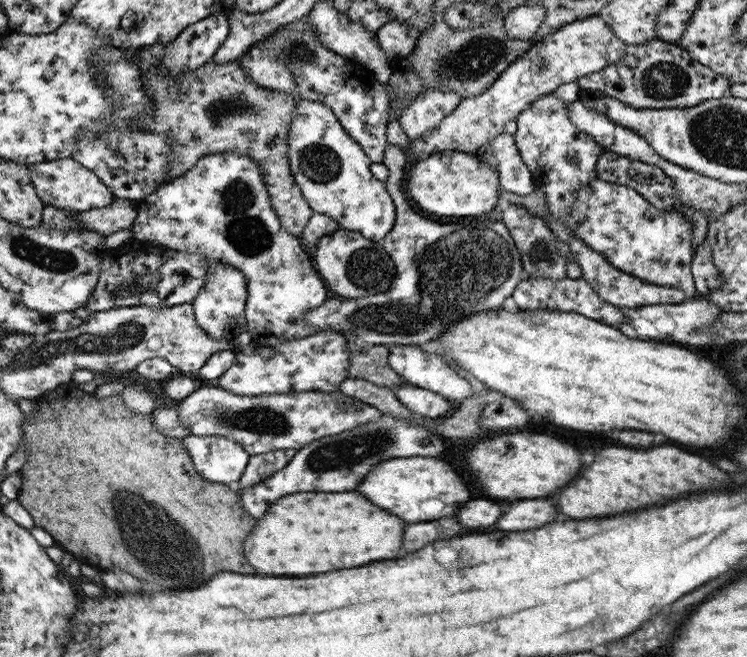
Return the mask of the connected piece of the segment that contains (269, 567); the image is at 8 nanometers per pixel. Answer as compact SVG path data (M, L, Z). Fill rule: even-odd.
M290 494L288 498L280 498L280 502L276 502L276 506L268 510L268 514L264 514L260 526L244 544L244 550L248 550L248 562L252 562L252 566L256 566L260 574L308 576L396 558L402 548L402 534L404 522L382 510L380 506L374 506L362 494Z

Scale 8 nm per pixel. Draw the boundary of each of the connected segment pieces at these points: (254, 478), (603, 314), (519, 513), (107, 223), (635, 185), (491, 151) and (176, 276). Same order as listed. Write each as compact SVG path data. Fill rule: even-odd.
M282 449L251 456L243 476L236 482L235 487L240 490L259 484L271 474L285 469L297 452L296 449Z
M524 277L520 281L514 292L511 294L519 310L561 310L562 312L577 312L588 318L598 320L604 324L625 328L627 322L626 315L621 307L614 306L596 294L593 286L582 277L571 279L569 277L562 280L550 280L549 278Z
M520 500L502 514L498 528L508 532L522 532L546 526L558 520L558 510L552 500Z
M114 199L108 206L96 207L75 216L75 221L86 230L98 232L103 236L131 228L141 218L134 209L135 201Z
M605 151L596 163L595 172L600 180L636 190L660 210L684 210L683 204L677 200L673 180L653 164Z
M503 133L496 140L492 140L492 144L484 145L476 156L499 170L500 188L522 196L535 192L535 176L522 161L515 139L510 134Z
M141 244L111 248L104 251L100 263L99 282L95 286L94 296L84 308L74 310L74 318L55 316L55 330L65 331L83 325L94 313L112 310L118 307L151 306L164 308L184 303L192 304L203 286L207 284L209 265L196 252L187 253L172 250L162 245Z

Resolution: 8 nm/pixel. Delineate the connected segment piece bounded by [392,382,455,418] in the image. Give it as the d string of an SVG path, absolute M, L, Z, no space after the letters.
M404 382L399 388L392 388L398 400L414 413L426 418L440 418L451 414L455 405L447 398Z

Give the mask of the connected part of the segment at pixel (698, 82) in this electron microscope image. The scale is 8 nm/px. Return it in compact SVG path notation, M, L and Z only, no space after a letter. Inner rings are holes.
M660 38L647 40L640 44L627 45L626 54L600 70L575 80L584 91L602 91L612 98L617 98L624 104L643 109L671 109L696 106L705 100L717 99L728 94L729 78L721 77L707 66L696 62L678 42L666 42Z

